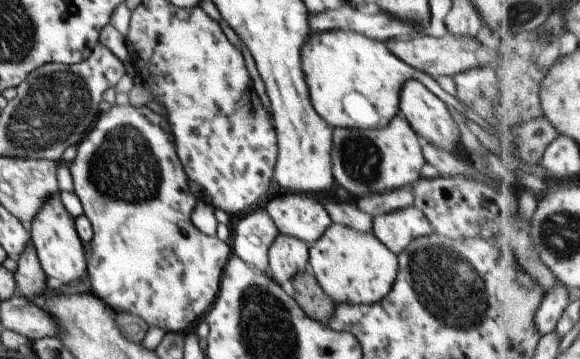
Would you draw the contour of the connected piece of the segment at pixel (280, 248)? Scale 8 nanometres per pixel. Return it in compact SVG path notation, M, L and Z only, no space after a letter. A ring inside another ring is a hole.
M278 234L278 237L272 242L268 250L268 265L273 272L272 279L281 286L288 286L290 280L296 276L297 273L309 269L309 244L304 240L293 238L286 234Z

